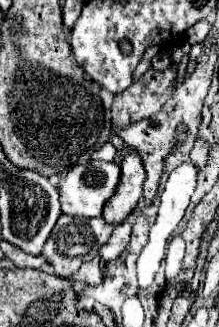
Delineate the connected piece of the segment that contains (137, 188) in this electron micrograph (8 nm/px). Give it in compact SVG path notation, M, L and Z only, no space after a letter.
M132 152L122 162L122 172L120 172L116 192L104 204L102 220L114 226L122 224L126 216L134 210L136 202L140 200L142 184L144 184L144 166L140 158L136 158L136 152Z

